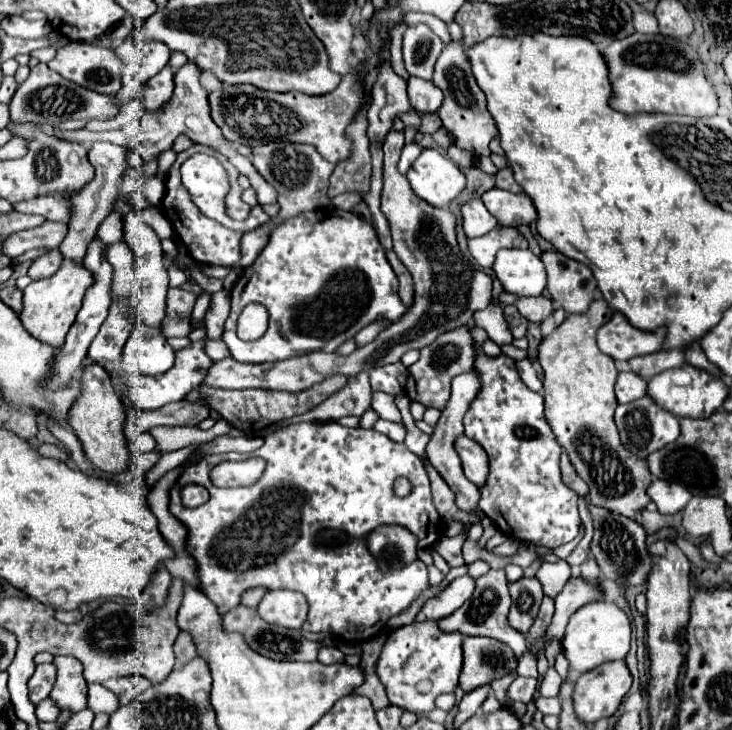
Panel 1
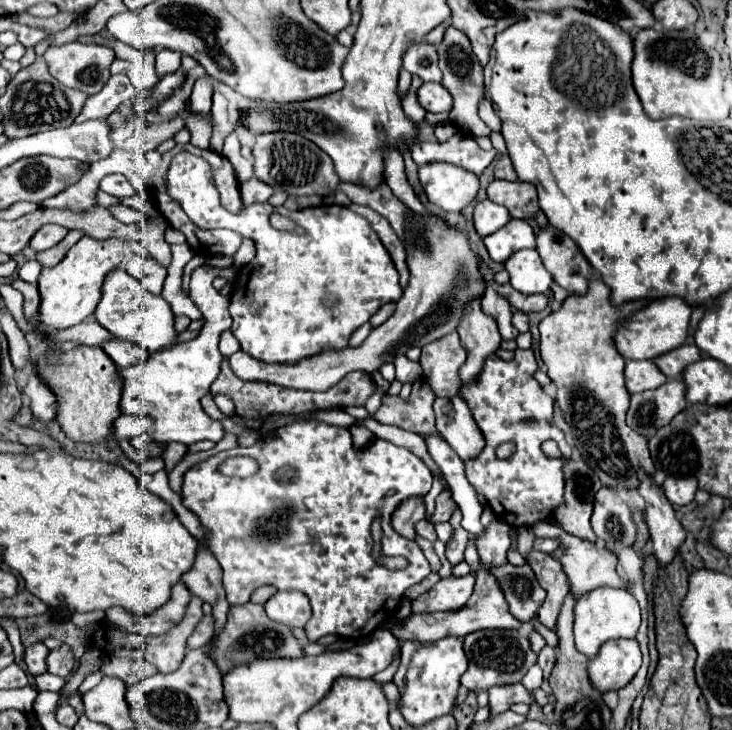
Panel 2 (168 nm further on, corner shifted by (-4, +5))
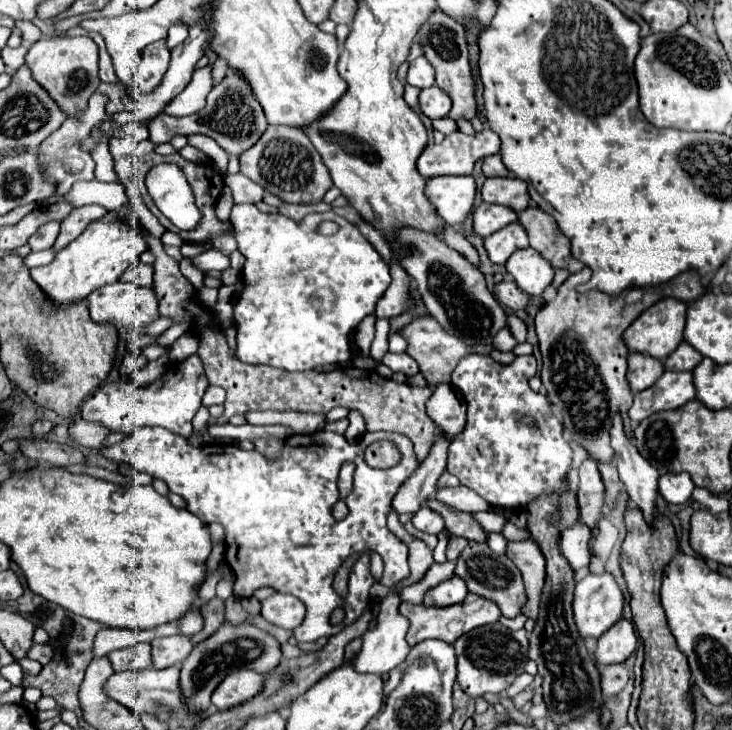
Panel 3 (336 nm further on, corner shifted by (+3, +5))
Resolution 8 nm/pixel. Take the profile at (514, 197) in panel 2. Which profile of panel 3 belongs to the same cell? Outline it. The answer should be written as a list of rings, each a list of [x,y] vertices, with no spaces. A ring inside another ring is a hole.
[[[486,178],[480,192],[484,202],[510,206],[516,214],[526,210],[530,204],[528,186],[518,178]]]

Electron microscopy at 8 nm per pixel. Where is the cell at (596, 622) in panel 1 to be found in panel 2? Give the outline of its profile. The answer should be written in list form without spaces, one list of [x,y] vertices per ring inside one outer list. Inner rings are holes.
[[[599,586],[591,592],[585,592],[583,598],[575,604],[575,646],[579,652],[593,658],[601,644],[611,638],[635,638],[641,624],[641,610],[637,600],[625,588]]]

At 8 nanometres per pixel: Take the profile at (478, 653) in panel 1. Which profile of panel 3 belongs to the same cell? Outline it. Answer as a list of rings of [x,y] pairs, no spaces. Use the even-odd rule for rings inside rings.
[[[500,622],[474,628],[454,642],[458,658],[458,684],[468,696],[482,696],[486,692],[504,692],[526,668],[528,662],[528,636],[526,630],[510,630]]]

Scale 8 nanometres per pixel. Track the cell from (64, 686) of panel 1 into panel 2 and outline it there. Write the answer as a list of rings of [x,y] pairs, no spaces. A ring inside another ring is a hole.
[[[67,644],[55,648],[47,656],[47,670],[57,676],[67,676],[73,668],[73,652]]]

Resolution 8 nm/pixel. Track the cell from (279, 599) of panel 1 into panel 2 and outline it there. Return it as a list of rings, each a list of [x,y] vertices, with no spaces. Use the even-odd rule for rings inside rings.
[[[277,592],[265,602],[265,612],[271,620],[297,628],[305,626],[311,618],[311,604],[301,592]]]

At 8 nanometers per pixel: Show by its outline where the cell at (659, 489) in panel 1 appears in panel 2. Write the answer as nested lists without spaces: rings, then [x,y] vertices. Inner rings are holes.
[[[667,478],[663,482],[665,496],[669,498],[671,504],[689,504],[695,498],[697,492],[697,478]]]

